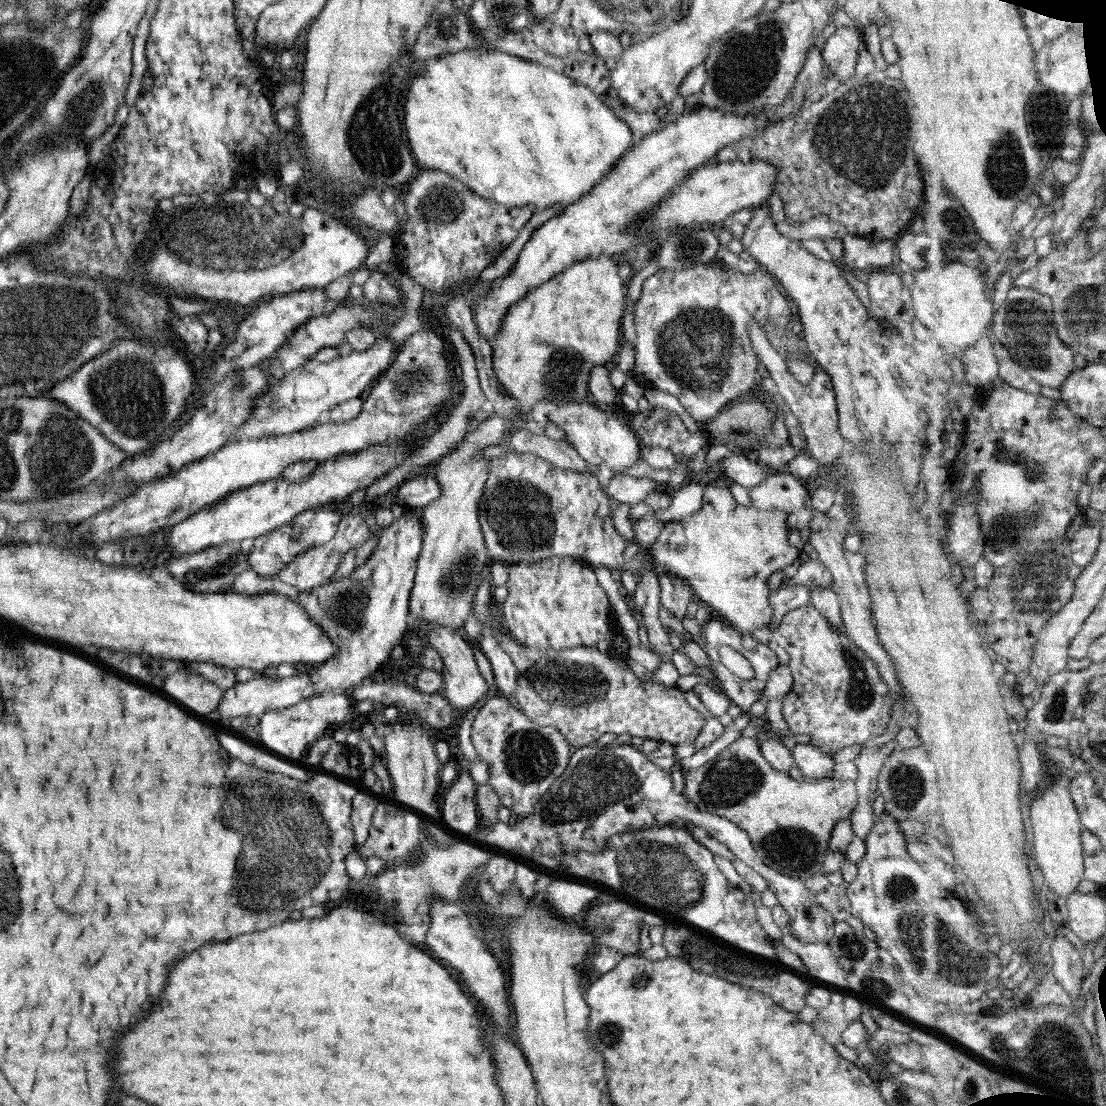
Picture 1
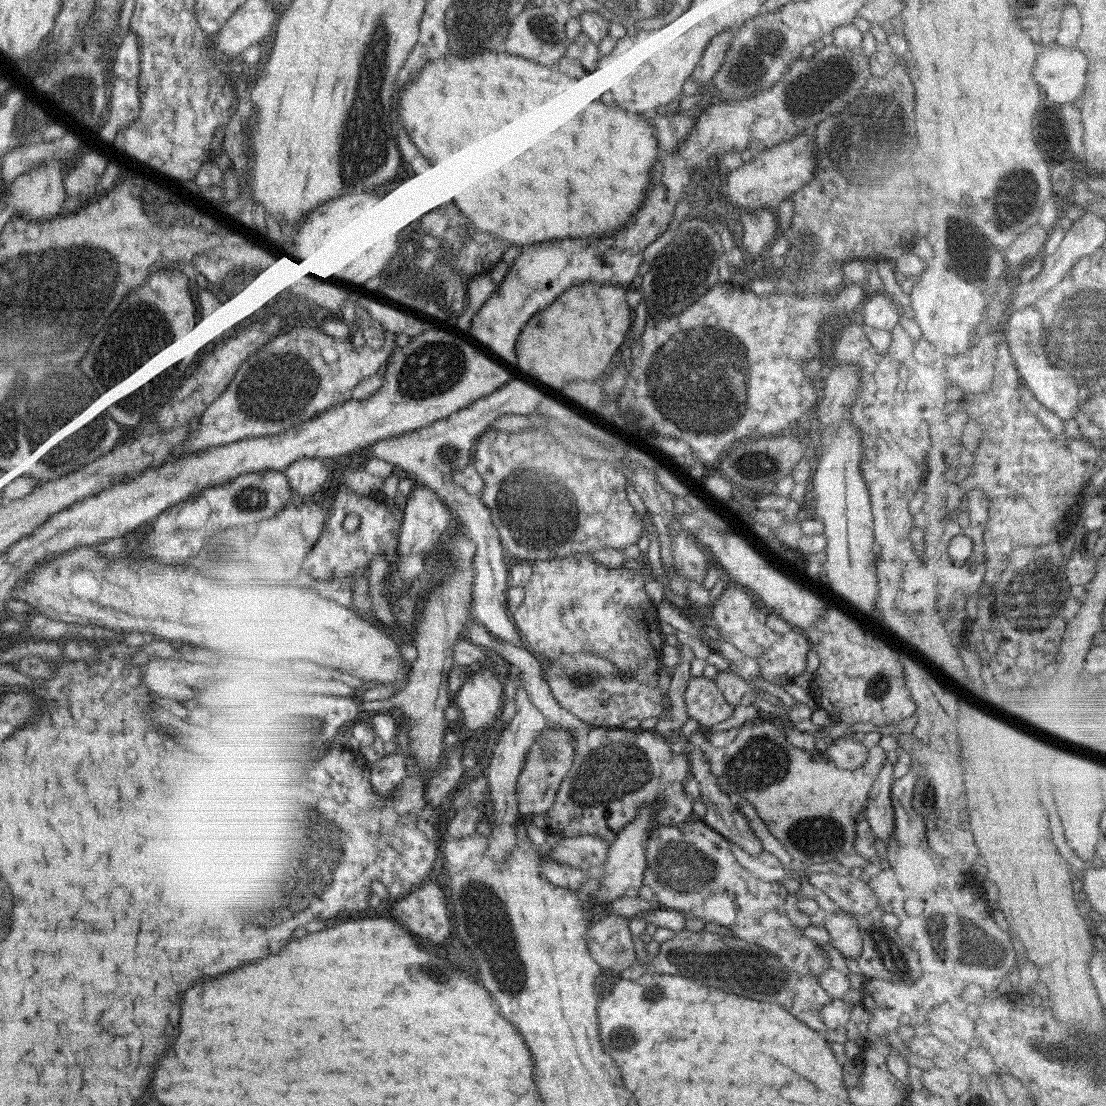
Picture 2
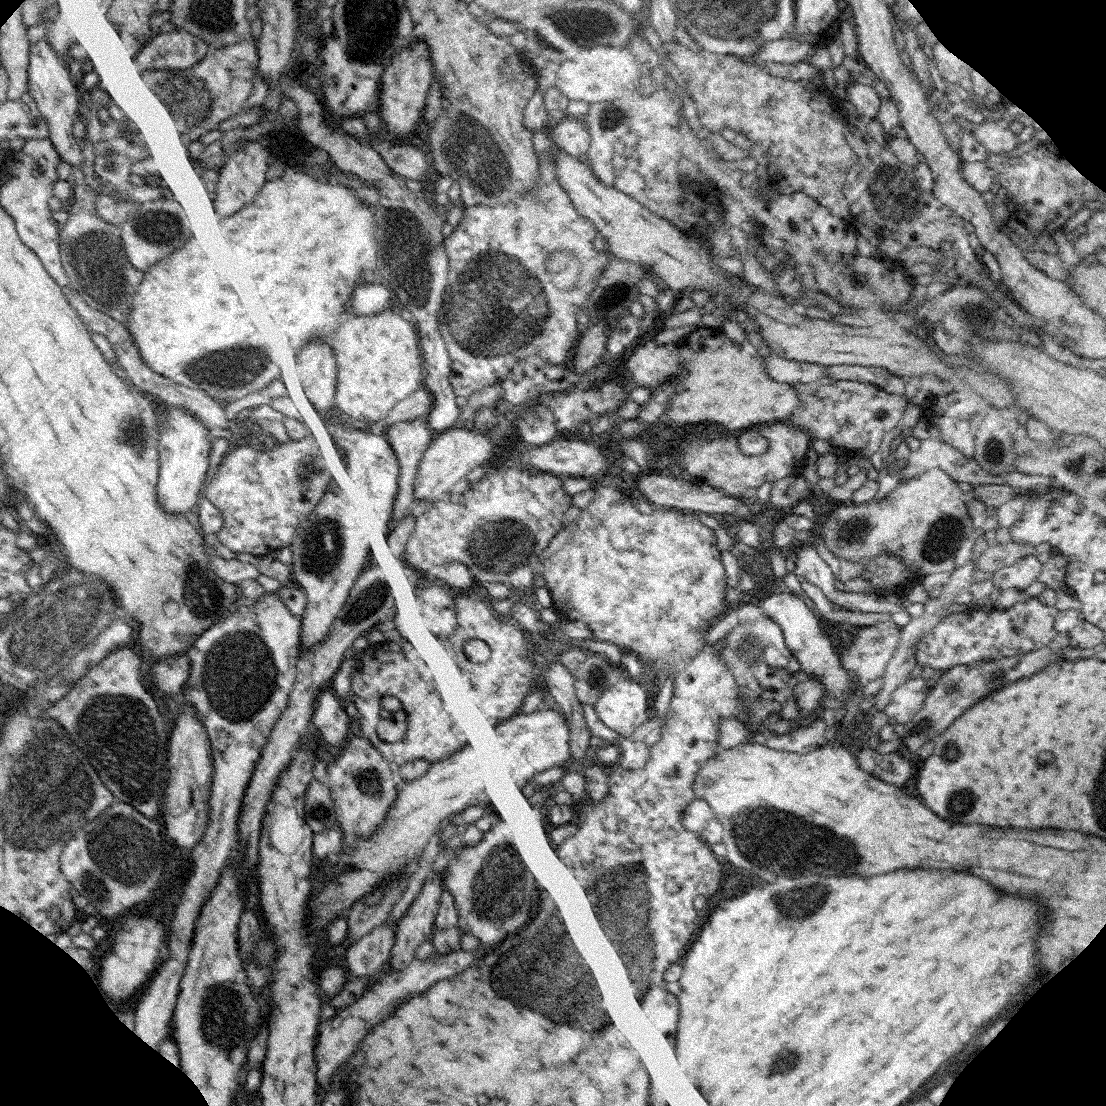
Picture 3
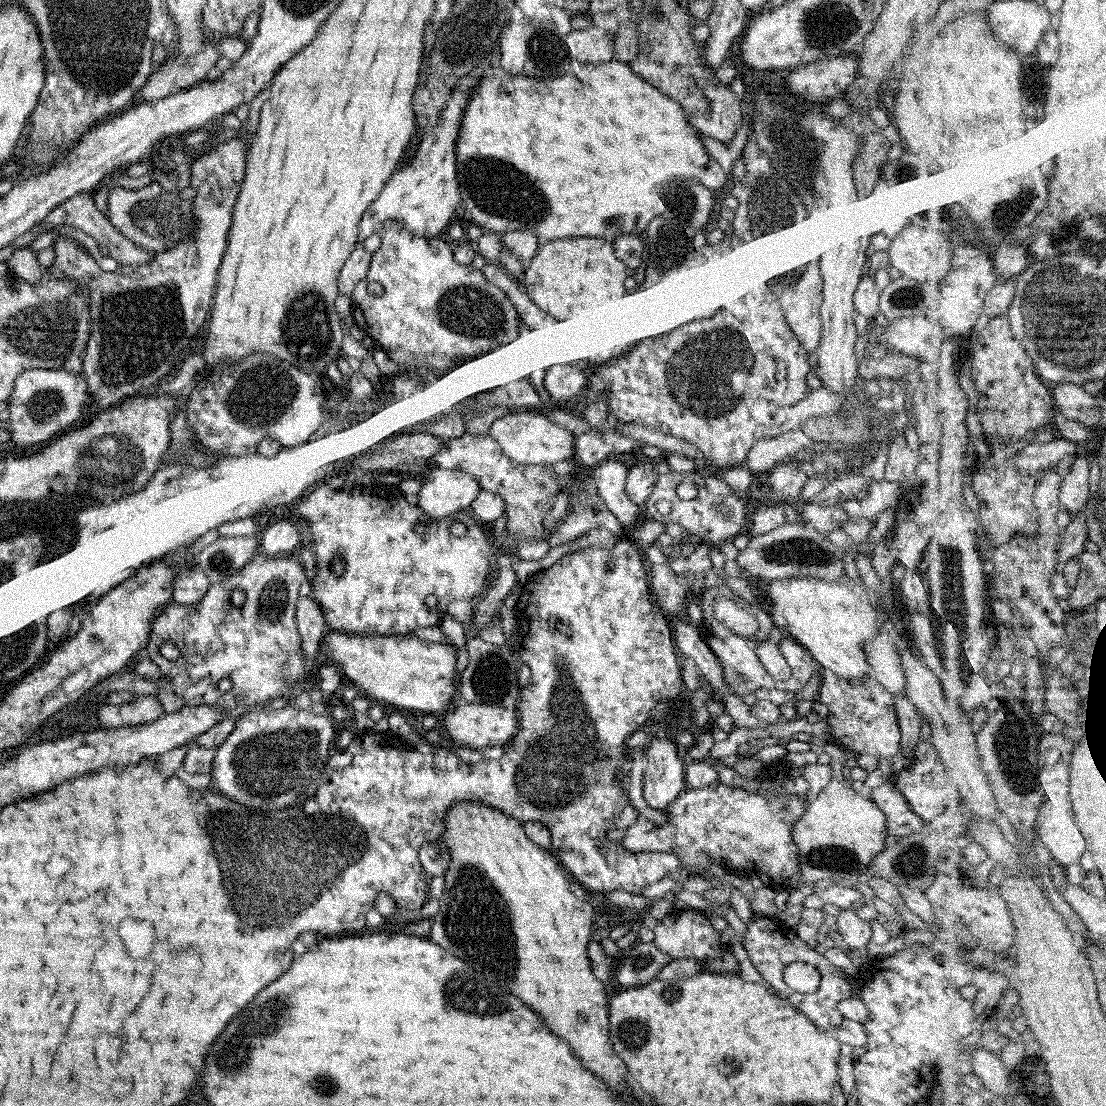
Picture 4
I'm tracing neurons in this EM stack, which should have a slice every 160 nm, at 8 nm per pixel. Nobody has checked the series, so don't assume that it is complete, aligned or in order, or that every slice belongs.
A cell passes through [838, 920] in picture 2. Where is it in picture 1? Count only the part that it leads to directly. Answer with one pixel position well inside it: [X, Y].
[820, 958]

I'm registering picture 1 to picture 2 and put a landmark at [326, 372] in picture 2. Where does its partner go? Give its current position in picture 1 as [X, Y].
[312, 385]

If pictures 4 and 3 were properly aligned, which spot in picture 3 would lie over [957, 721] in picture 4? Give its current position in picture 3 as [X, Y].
[919, 343]

